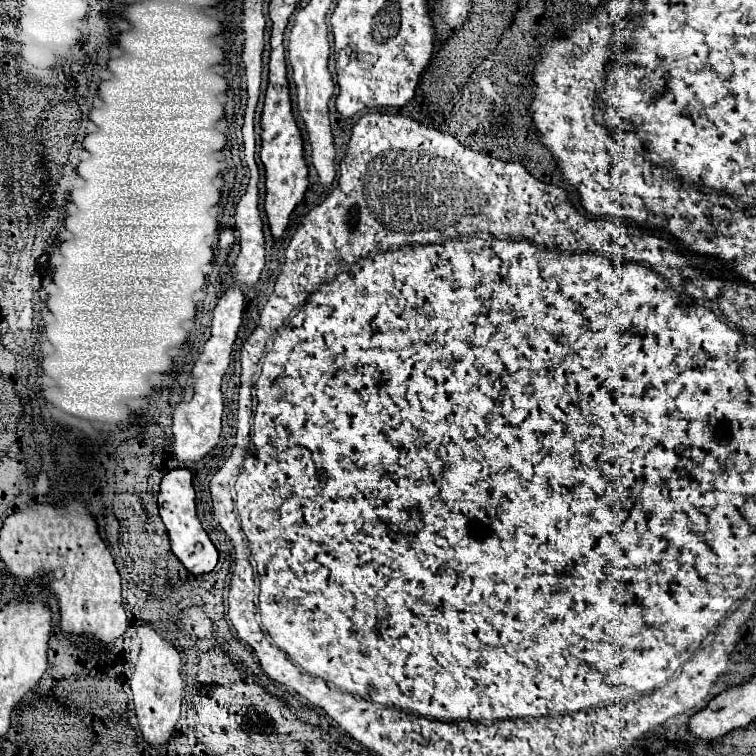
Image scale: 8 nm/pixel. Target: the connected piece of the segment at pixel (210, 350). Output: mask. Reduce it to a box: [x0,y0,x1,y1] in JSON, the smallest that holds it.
[173,288,243,464]

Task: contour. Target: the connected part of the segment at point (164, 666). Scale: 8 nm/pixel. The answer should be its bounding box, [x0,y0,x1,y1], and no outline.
[129,626,183,750]

